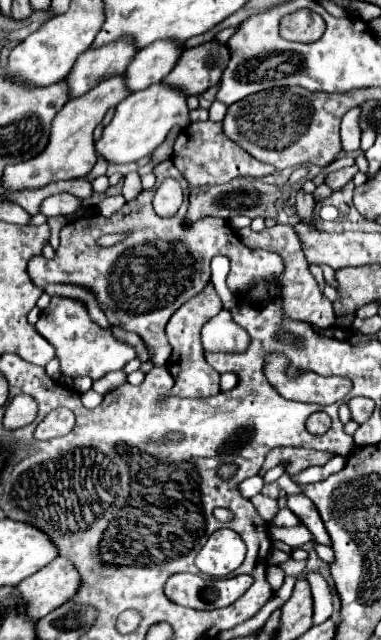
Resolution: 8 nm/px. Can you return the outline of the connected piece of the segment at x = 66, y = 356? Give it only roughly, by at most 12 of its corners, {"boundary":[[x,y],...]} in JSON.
{"boundary":[[54,298],[36,330],[62,376],[98,380],[136,358],[76,300]]}

